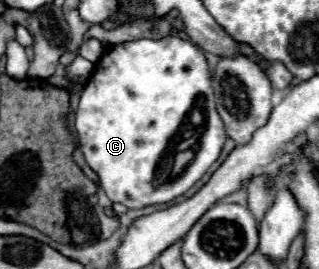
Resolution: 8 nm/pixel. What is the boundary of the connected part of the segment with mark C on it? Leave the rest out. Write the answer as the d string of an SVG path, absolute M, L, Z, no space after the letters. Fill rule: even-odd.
M166 36L162 40L136 40L112 46L98 62L86 82L76 110L76 132L80 150L88 166L98 174L100 188L110 202L120 202L128 208L144 208L150 204L166 204L190 190L206 170L218 160L226 142L224 122L214 106L212 78L204 52L190 40ZM192 150L194 158L180 170L174 170L174 160L180 152Z

